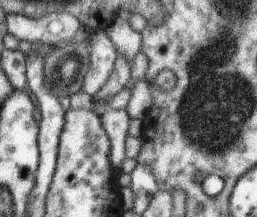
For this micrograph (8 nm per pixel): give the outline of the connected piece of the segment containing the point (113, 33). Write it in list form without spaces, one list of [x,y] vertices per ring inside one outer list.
[[[117,17],[105,31],[114,43],[116,51],[131,64],[135,55],[142,49],[142,32],[133,30],[127,20]]]

